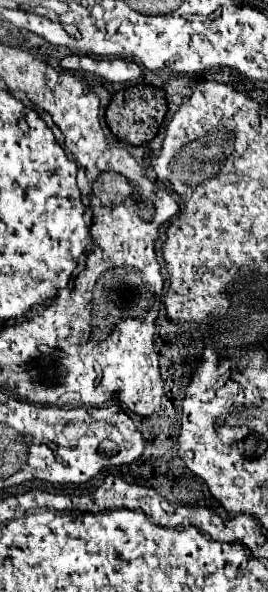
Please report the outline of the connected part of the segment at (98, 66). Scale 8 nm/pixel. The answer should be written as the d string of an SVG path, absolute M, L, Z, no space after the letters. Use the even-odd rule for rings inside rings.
M69 55L60 61L60 66L65 70L86 70L92 74L102 76L108 82L128 82L136 80L142 70L136 62L124 58L90 58L90 56Z

